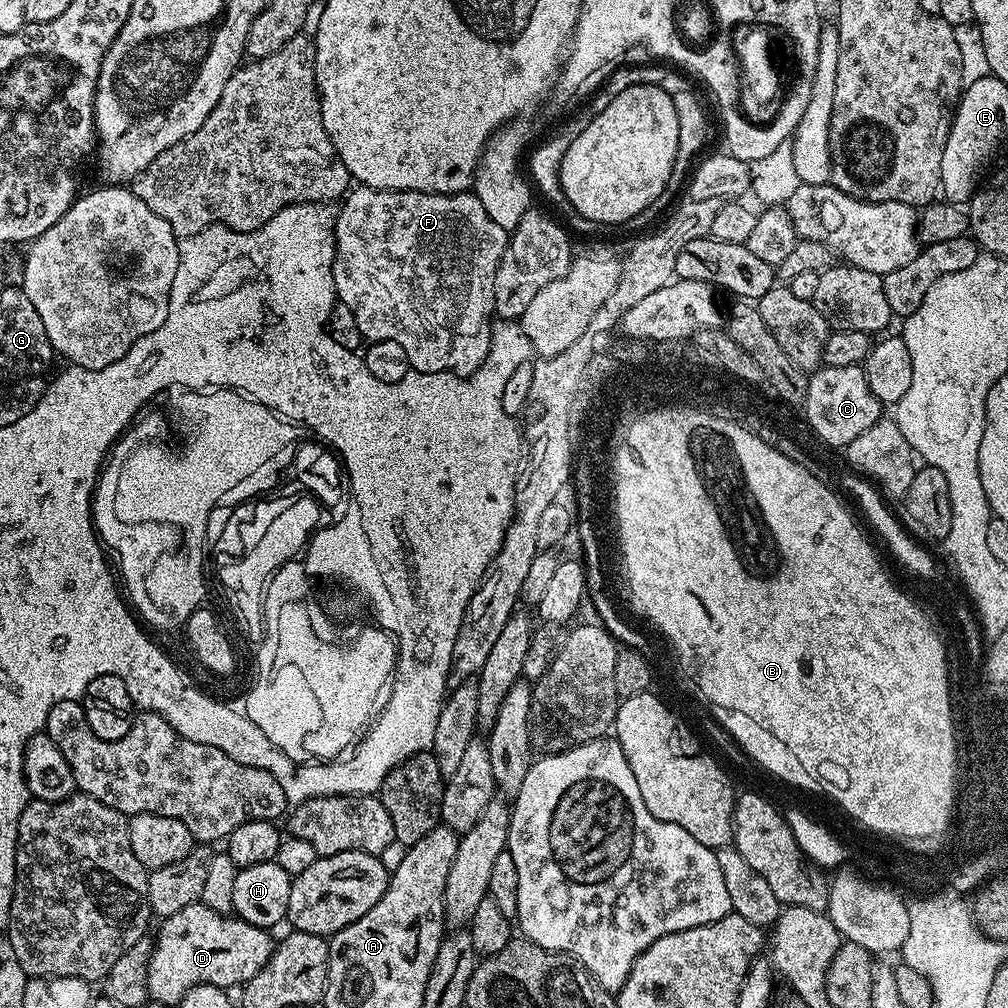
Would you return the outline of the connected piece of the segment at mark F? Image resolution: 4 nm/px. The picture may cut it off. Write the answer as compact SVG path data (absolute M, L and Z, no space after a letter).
M356 186L343 197L336 214L336 253L334 254L334 290L339 303L350 306L358 322L358 330L365 341L389 340L398 342L406 350L408 367L414 372L454 372L467 377L484 363L486 354L492 345L492 325L496 303L494 302L494 274L508 245L509 233L498 226L486 214L482 202L471 191L458 194L430 194L429 192L391 192L377 188Z

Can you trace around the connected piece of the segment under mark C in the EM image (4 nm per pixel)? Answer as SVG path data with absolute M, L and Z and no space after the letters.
M859 364L829 368L821 366L808 376L808 389L804 399L803 419L820 444L829 448L843 450L848 447L862 430L870 430L874 422L882 418L882 405L874 398L874 390L870 390L870 382L866 382L866 374Z

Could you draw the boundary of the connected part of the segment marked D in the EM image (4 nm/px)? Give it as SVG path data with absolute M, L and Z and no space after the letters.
M199 902L186 906L186 910L178 914L163 917L159 924L160 933L154 936L152 957L148 963L148 995L160 1004L179 1005L186 990L199 984L213 984L225 990L232 990L235 984L243 986L272 957L274 939L272 940L273 933L269 929L254 926L235 914L215 912L210 910L210 906Z

